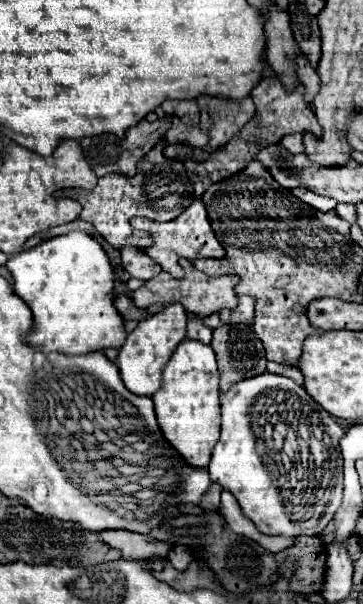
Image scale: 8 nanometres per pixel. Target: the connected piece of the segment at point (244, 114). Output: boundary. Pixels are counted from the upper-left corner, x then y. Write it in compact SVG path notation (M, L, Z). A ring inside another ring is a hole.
M199 96L197 104L201 112L201 128L209 134L209 150L227 144L253 118L253 100L249 96L243 104L225 98L217 100L213 96Z

